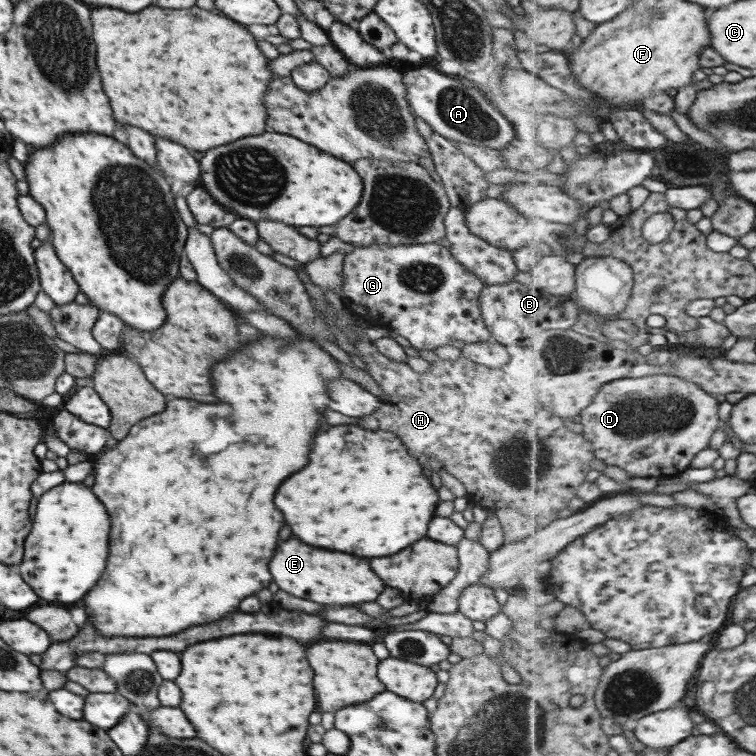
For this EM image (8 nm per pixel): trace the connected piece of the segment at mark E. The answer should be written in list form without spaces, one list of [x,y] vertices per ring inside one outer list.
[[[295,538],[285,540],[275,548],[273,558],[269,560],[269,572],[273,582],[279,586],[279,590],[317,604],[347,606],[357,602],[373,602],[383,590],[381,580],[369,570],[367,560],[343,552],[309,548],[307,544],[301,544]]]

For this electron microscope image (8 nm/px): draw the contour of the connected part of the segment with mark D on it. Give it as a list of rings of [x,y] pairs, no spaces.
[[[663,374],[649,378],[623,378],[605,384],[600,394],[585,408],[582,418],[583,435],[595,446],[595,459],[605,466],[624,468],[629,477],[675,478],[692,465],[699,452],[709,448],[709,442],[719,426],[719,402],[715,395],[694,381]]]

